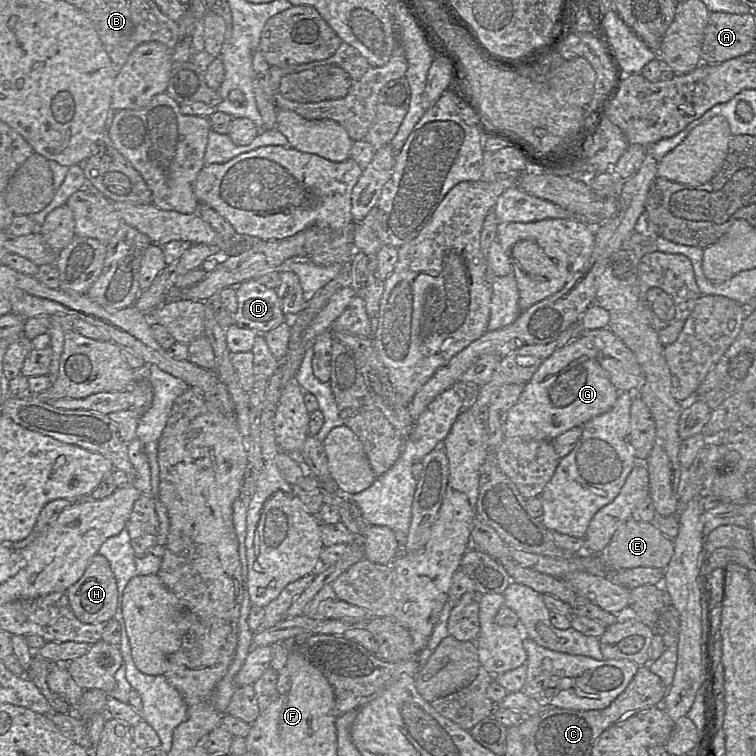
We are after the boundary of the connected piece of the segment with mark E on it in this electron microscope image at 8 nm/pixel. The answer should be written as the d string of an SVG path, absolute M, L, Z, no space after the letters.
M629 518L614 534L602 558L613 570L636 567L666 569L674 553L673 541L664 536L655 523L637 522Z

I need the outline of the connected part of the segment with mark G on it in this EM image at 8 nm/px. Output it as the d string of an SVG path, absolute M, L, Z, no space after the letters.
M576 338L548 357L530 381L524 385L519 400L508 411L504 436L505 438L526 438L552 442L563 433L610 411L620 393L597 361L596 352L591 348L591 342Z

